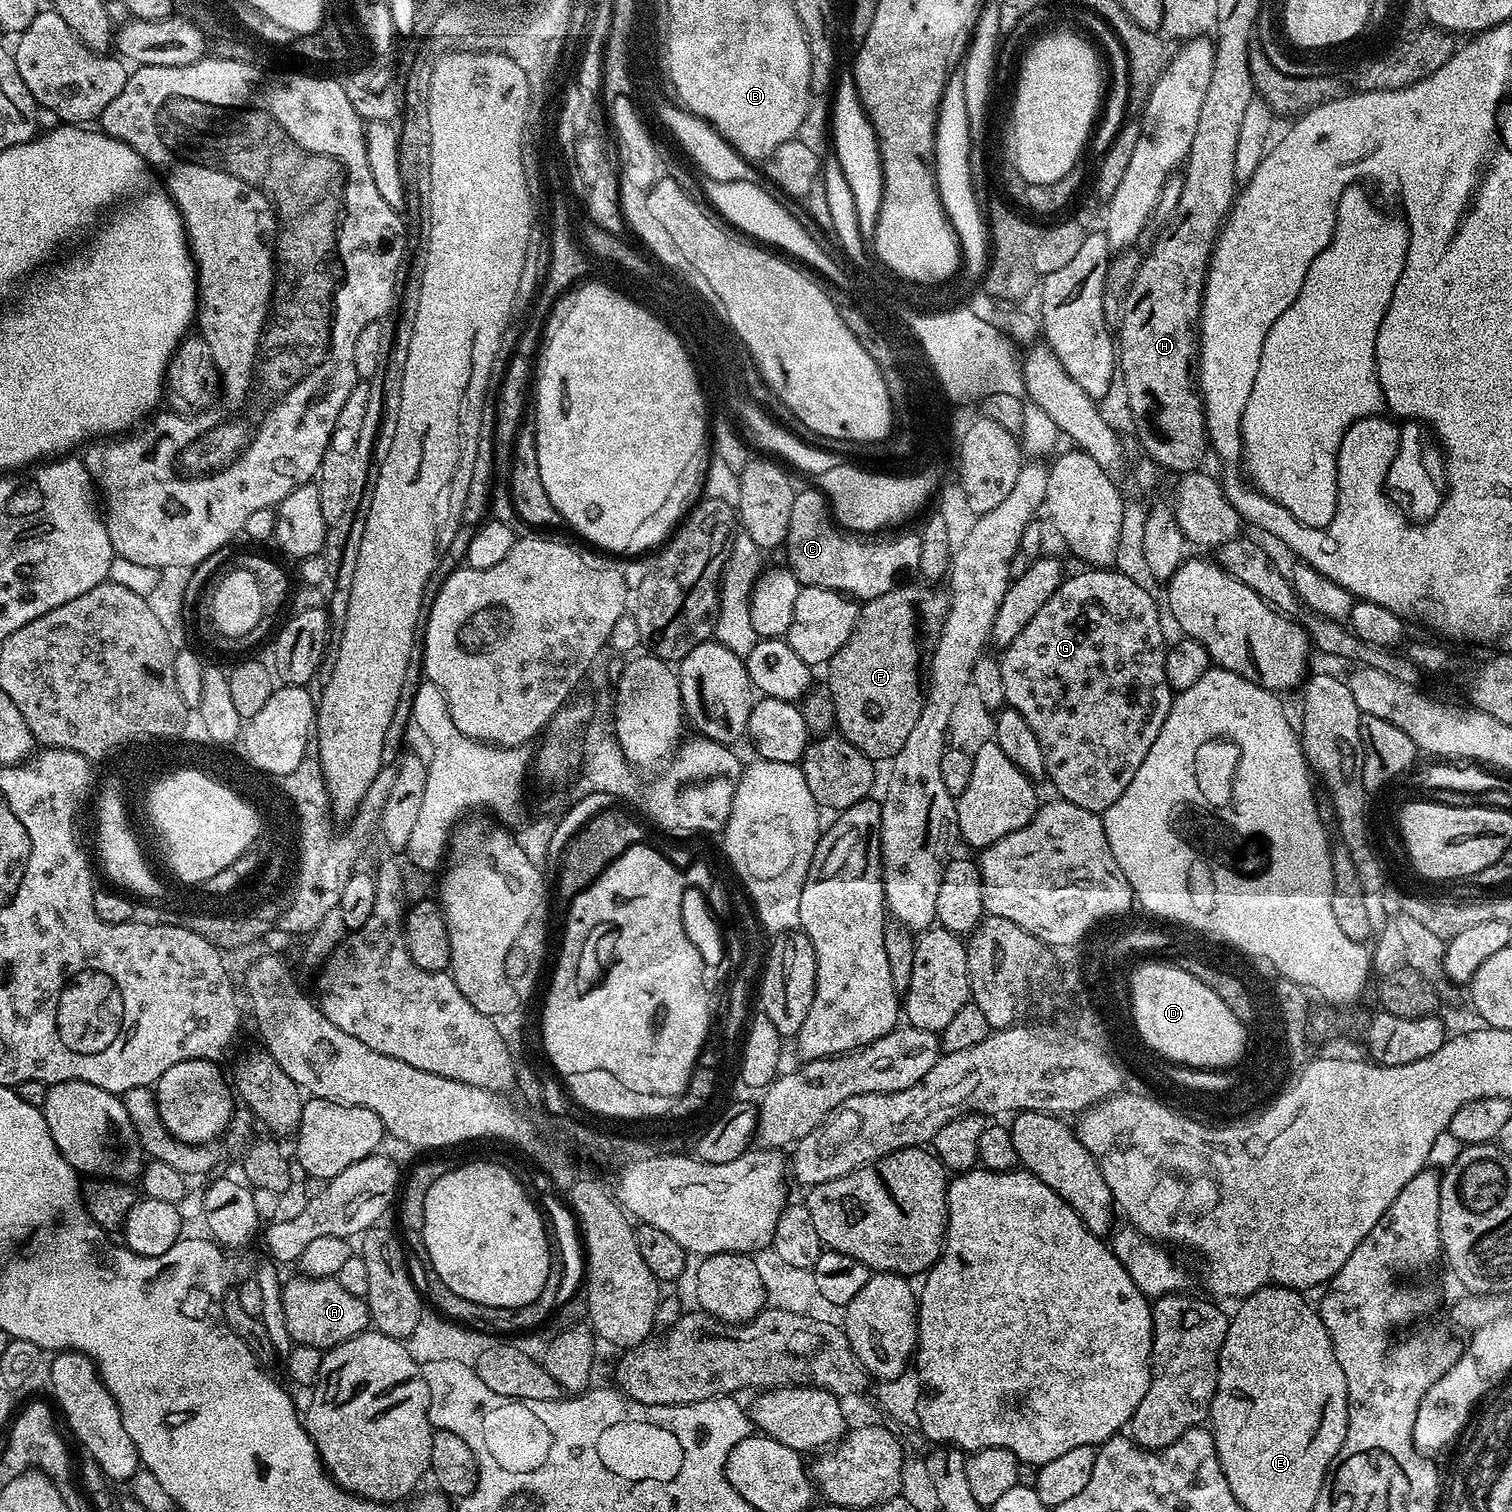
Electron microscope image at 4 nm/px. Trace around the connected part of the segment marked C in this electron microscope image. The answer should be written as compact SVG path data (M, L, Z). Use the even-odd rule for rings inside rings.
M801 487L797 491L794 506L790 509L790 530L786 541L787 567L791 568L792 573L796 575L803 587L822 586L835 592L843 592L845 596L863 602L894 590L901 582L907 581L911 577L908 576L911 572L919 569L922 558L919 531L900 532L897 536L888 536L892 534L849 534L834 523L829 501L824 493L815 487L812 488L803 489Z

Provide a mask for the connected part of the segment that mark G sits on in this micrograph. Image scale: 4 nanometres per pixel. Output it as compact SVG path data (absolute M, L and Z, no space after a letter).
M1089 567L1088 572L1080 572L1077 576L1061 579L1058 590L1054 590L1054 594L1050 594L1050 598L1042 606L1042 610L1038 610L1038 614L1034 614L1034 618L1030 618L1030 622L1026 622L1026 626L1022 626L1022 634L1018 634L1018 638L1014 638L1014 642L1010 642L1008 647L1003 649L1002 655L999 657L1000 669L1002 670L1002 686L1004 687L1005 705L1014 710L1018 710L1018 714L1022 714L1022 718L1026 718L1030 730L1034 730L1034 738L1038 738L1038 746L1042 746L1042 758L1044 759L1044 771L1047 779L1052 779L1052 784L1057 788L1059 795L1063 799L1074 802L1074 806L1082 806L1082 810L1090 810L1097 814L1103 814L1108 811L1110 806L1114 806L1114 802L1118 802L1118 798L1122 798L1122 790L1126 790L1126 786L1130 786L1130 778L1134 778L1134 774L1138 774L1138 766L1142 766L1142 758L1146 758L1146 754L1150 754L1150 746L1154 746L1154 738L1158 738L1158 730L1162 730L1162 722L1166 722L1166 714L1170 714L1170 706L1174 699L1174 689L1170 686L1170 682L1166 682L1166 654L1168 648L1164 644L1164 628L1160 625L1160 608L1156 605L1156 600L1135 580L1132 576L1127 576L1124 572L1116 572L1112 568L1094 568Z

